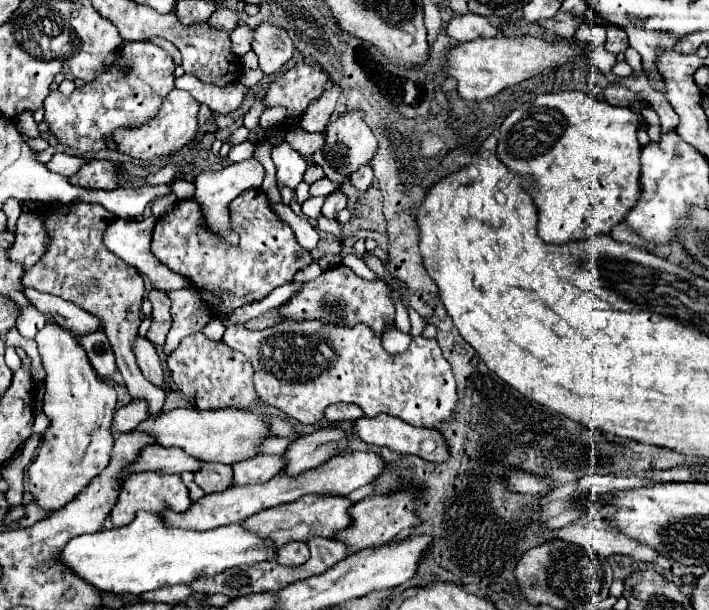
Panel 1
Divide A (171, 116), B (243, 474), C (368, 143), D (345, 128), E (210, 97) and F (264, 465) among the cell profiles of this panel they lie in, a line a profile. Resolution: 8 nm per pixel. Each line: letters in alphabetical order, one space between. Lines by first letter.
A
B F
C D
E

